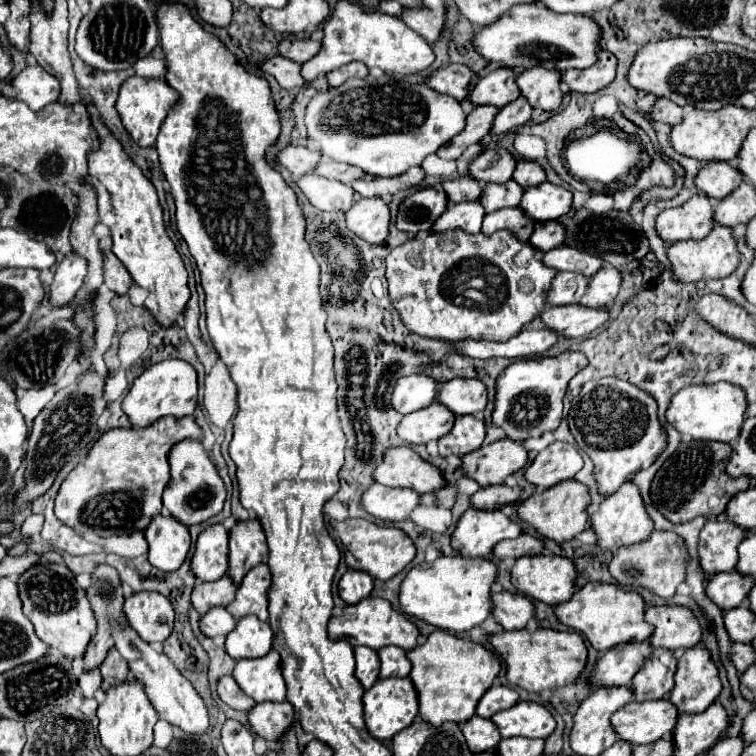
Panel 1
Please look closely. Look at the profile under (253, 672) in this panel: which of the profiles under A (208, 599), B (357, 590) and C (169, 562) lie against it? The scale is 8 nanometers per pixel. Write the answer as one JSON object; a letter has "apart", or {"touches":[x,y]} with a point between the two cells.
{"A":"apart","B":"apart","C":"apart"}

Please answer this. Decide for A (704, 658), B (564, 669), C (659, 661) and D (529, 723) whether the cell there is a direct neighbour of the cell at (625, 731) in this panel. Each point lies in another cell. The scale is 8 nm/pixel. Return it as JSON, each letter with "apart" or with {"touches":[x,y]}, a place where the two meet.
{"A":{"touches":[673,705]},"B":"apart","C":{"touches":[650,700]},"D":"apart"}

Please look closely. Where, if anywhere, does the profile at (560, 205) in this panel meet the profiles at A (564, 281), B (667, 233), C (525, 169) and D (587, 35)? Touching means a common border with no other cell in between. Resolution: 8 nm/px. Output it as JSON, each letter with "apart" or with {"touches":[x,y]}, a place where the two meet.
{"A":"apart","B":"apart","C":{"touches":[534,185]},"D":"apart"}

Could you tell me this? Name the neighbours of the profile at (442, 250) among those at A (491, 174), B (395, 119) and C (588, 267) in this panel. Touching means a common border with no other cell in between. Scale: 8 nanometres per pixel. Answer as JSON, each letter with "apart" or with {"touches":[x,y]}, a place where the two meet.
{"A":"apart","B":"apart","C":{"touches":[546,265]}}

